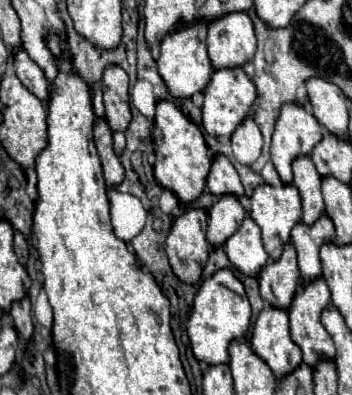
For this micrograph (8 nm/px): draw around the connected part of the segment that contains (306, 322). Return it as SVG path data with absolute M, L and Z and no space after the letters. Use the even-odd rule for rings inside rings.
M318 278L314 282L302 282L302 292L298 292L294 296L292 308L288 312L288 316L290 316L290 336L292 336L294 344L298 344L298 348L302 350L304 364L308 364L310 368L314 368L320 360L334 360L336 358L334 342L320 322L322 310L326 310L328 306L330 306L330 290L328 290L324 278Z

